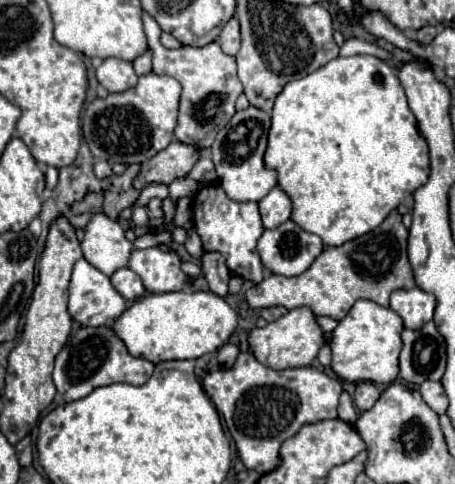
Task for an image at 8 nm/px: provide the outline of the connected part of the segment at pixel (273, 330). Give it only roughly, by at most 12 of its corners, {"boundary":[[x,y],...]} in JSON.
{"boundary":[[307,306],[249,334],[273,370],[309,366],[325,332]]}

